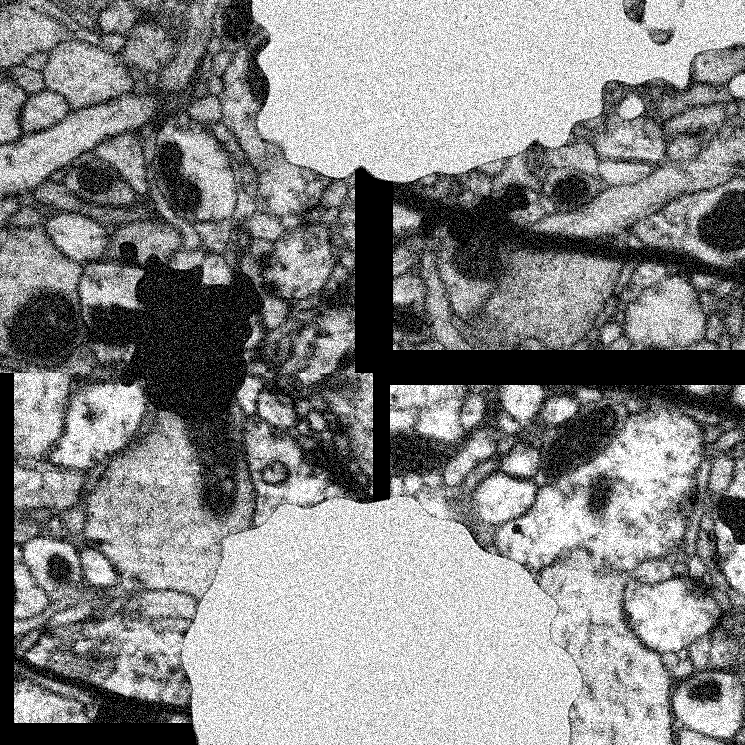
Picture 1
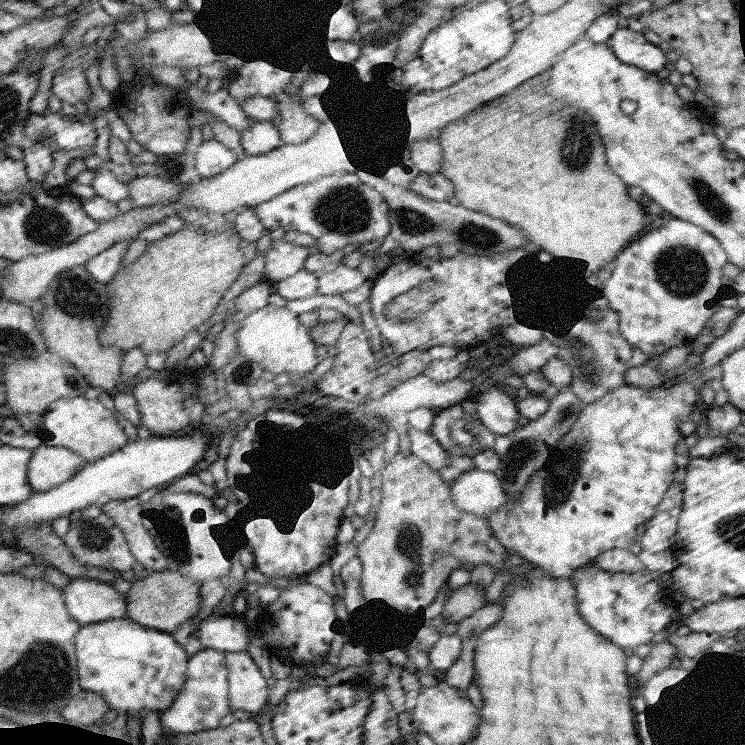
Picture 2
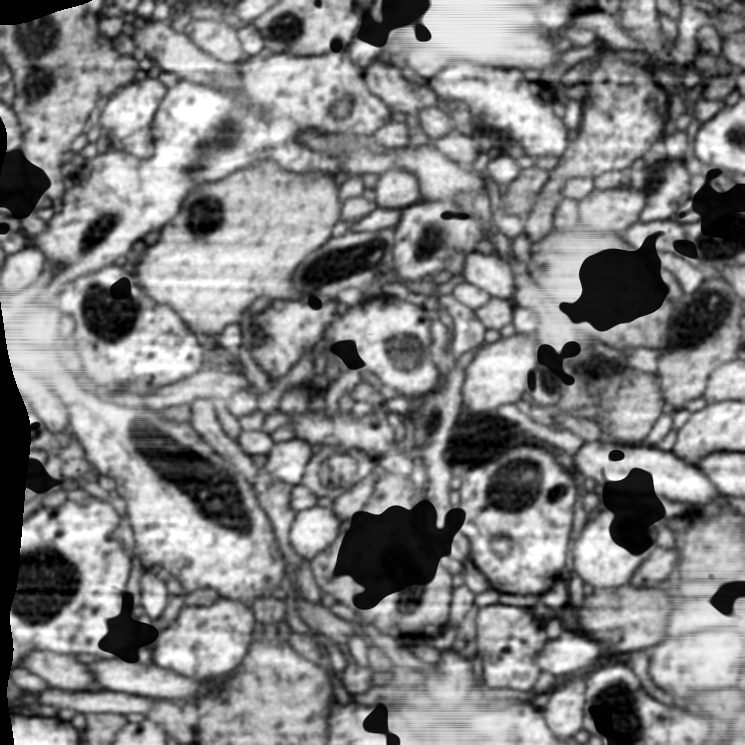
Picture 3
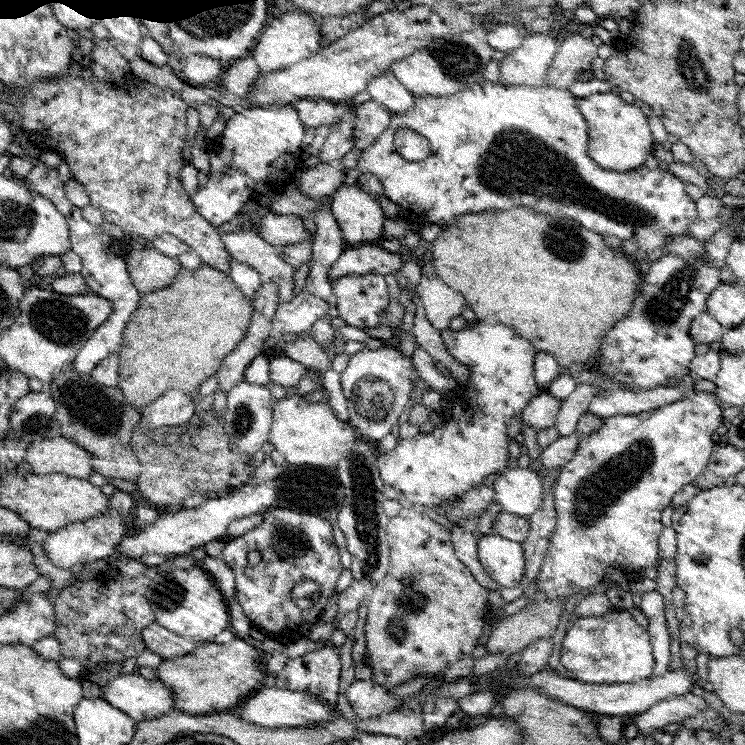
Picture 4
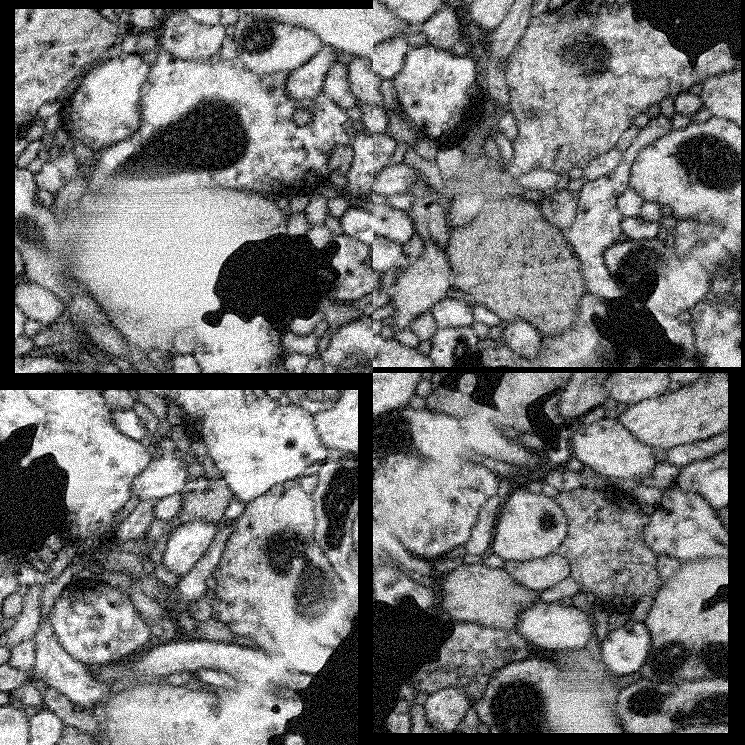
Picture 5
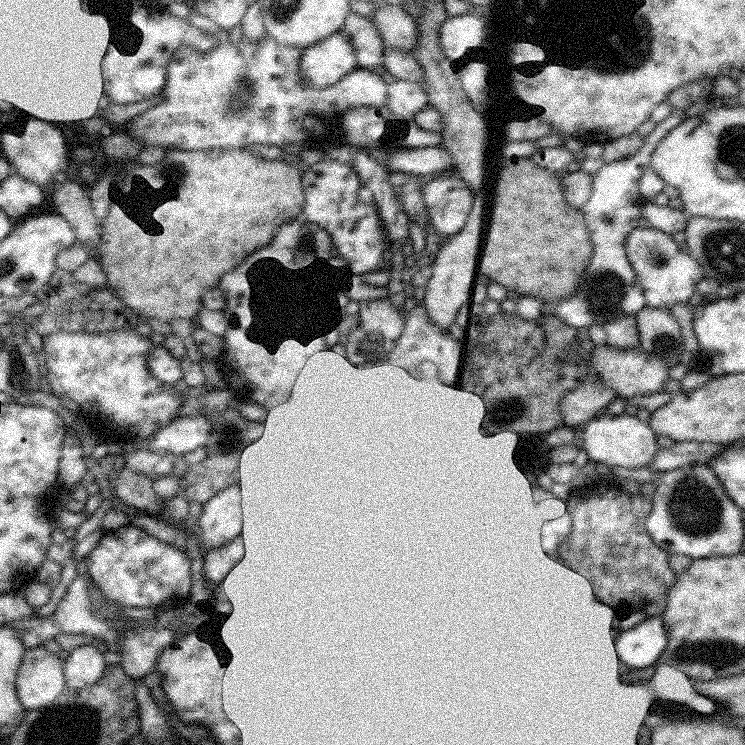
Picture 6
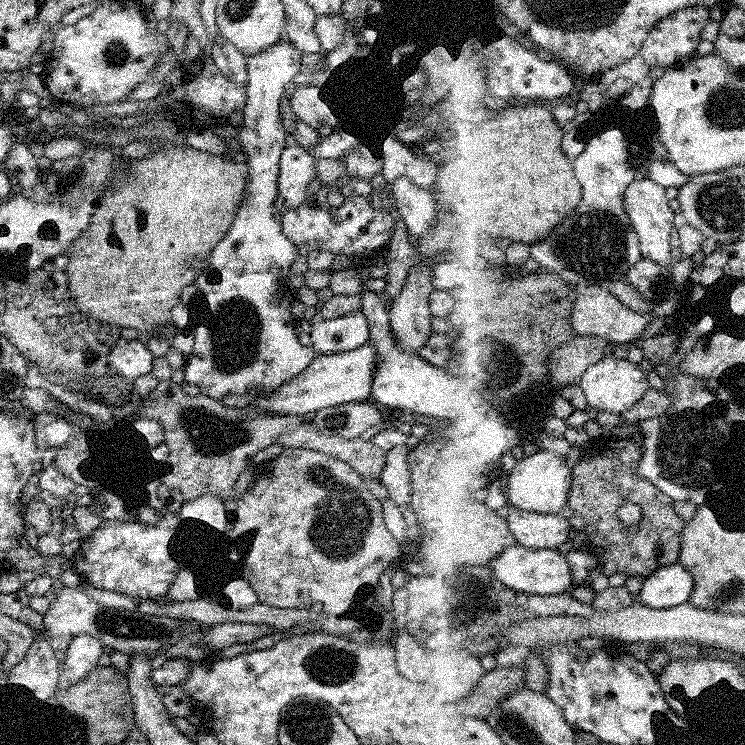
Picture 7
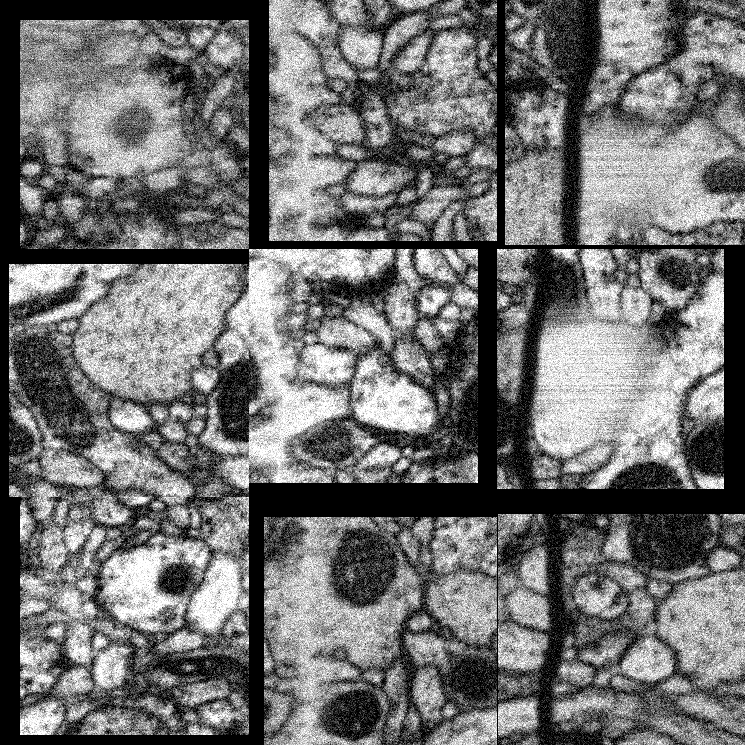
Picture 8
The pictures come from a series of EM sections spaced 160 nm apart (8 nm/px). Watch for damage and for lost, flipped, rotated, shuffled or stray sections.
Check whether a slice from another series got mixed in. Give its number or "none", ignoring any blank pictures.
none

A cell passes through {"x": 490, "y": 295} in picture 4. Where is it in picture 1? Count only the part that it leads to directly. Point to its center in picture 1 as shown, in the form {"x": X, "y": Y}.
{"x": 165, "y": 527}

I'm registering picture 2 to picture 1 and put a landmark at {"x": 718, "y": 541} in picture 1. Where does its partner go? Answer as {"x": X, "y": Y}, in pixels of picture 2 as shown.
{"x": 679, "y": 540}

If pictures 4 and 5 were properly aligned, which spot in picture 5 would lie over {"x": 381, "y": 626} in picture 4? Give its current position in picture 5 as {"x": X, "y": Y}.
{"x": 326, "y": 601}

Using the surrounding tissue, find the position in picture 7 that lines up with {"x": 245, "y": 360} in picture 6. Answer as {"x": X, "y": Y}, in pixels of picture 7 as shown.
{"x": 217, "y": 351}

